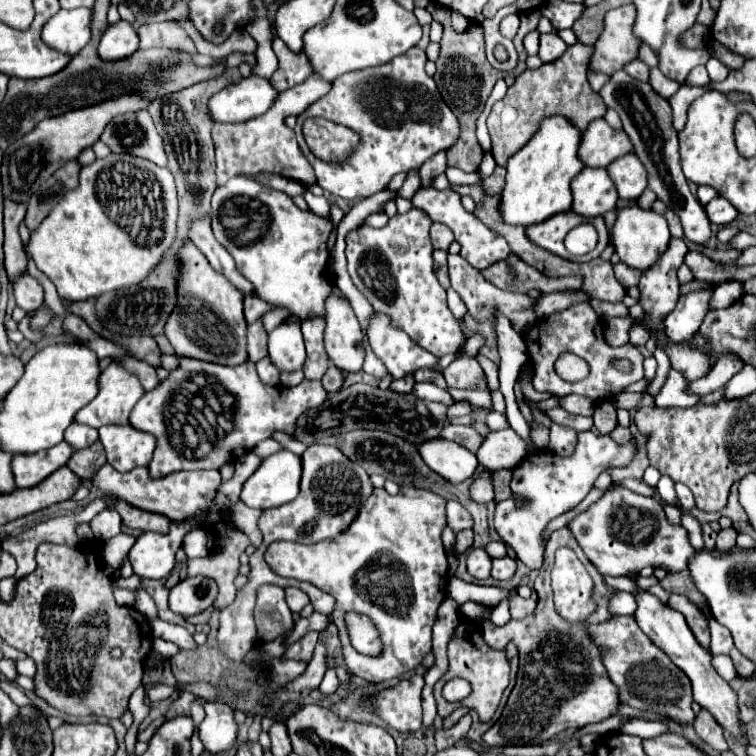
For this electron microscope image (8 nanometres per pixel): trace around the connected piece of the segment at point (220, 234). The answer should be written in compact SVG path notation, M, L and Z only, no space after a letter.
M234 176L228 180L228 184L218 186L212 196L212 230L216 240L236 260L238 272L256 286L262 300L272 302L280 308L288 308L302 320L308 316L324 314L324 300L334 290L334 284L324 278L324 268L328 264L326 240L332 232L330 220L320 218L310 210L300 210L294 200L280 190L272 190L248 176Z

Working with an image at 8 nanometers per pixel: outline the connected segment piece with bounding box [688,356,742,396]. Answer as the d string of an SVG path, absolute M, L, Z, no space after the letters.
M722 356L722 358L718 360L718 364L712 368L710 376L704 378L704 380L692 382L692 384L688 386L688 390L690 390L692 394L696 394L696 396L706 396L706 394L722 388L740 368L742 368L742 366L738 364L738 360L728 358L728 356Z

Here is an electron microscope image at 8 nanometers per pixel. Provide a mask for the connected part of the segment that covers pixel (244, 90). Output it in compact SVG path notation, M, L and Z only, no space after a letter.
M248 76L238 84L230 84L228 88L216 92L208 100L208 116L214 124L244 122L264 114L272 106L276 94L278 92L270 86L270 80Z

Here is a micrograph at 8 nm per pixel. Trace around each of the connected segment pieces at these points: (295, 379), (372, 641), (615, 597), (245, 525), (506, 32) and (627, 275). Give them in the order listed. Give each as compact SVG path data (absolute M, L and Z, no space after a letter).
M302 370L296 372L283 372L280 376L280 383L282 386L294 387L304 380L304 373Z
M348 614L346 622L350 628L350 640L352 640L354 648L362 654L378 656L380 640L378 640L378 632L372 626L372 622L360 614Z
M614 592L608 600L608 612L616 614L634 614L636 610L636 602L634 596L628 592Z
M238 502L232 508L232 518L236 520L236 526L246 532L246 536L250 538L250 542L252 542L254 548L258 548L262 544L262 532L258 530L258 518L260 518L260 514L262 514L260 510L248 508L244 502Z
M508 14L506 18L502 18L502 22L500 22L500 32L502 32L502 36L514 38L516 32L518 32L518 24L520 24L518 14Z
M618 262L618 264L616 264L616 280L618 280L624 288L628 288L628 286L636 286L638 280L640 280L640 272L636 272L636 270L628 268L626 264Z

